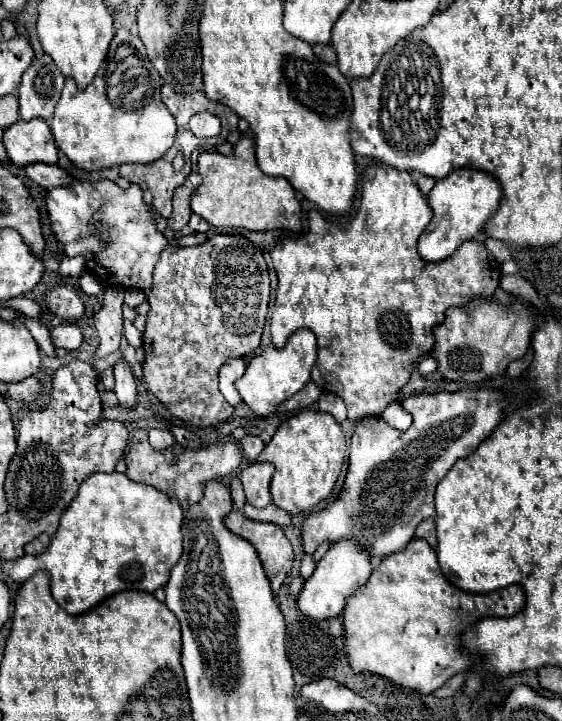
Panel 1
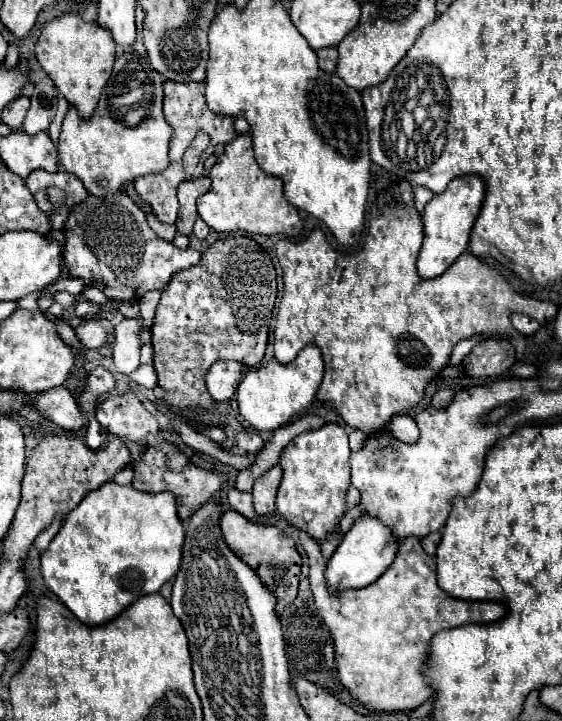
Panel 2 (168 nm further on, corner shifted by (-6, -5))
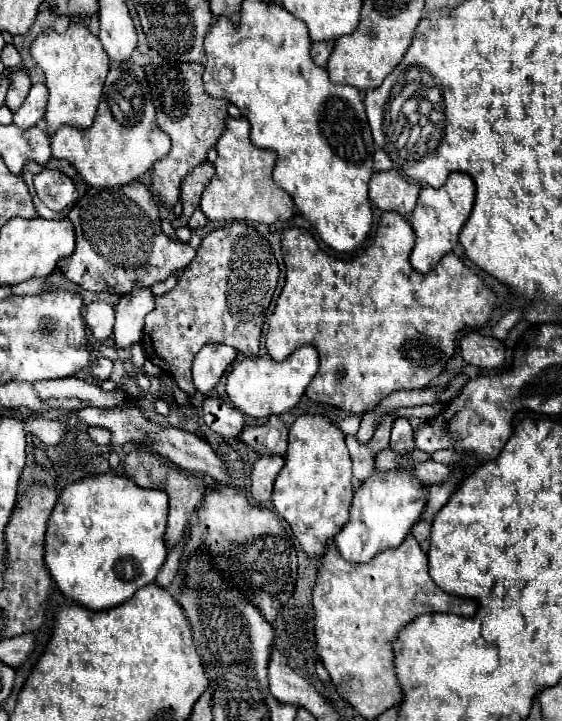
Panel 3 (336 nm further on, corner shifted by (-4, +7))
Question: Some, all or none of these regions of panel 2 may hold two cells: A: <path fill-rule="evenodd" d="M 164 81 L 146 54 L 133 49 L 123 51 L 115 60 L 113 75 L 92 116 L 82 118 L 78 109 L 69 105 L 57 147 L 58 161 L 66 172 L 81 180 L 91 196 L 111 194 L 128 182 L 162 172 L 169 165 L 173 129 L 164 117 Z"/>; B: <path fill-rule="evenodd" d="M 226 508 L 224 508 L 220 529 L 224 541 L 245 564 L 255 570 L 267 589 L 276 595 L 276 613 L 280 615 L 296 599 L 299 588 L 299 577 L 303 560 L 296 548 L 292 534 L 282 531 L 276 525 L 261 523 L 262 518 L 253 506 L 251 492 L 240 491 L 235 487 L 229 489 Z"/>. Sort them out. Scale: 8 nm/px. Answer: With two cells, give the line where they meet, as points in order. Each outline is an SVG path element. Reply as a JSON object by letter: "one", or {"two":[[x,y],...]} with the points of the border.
{"A":"one","B":{"two":[[226,506],[231,506],[247,519],[260,523]]}}

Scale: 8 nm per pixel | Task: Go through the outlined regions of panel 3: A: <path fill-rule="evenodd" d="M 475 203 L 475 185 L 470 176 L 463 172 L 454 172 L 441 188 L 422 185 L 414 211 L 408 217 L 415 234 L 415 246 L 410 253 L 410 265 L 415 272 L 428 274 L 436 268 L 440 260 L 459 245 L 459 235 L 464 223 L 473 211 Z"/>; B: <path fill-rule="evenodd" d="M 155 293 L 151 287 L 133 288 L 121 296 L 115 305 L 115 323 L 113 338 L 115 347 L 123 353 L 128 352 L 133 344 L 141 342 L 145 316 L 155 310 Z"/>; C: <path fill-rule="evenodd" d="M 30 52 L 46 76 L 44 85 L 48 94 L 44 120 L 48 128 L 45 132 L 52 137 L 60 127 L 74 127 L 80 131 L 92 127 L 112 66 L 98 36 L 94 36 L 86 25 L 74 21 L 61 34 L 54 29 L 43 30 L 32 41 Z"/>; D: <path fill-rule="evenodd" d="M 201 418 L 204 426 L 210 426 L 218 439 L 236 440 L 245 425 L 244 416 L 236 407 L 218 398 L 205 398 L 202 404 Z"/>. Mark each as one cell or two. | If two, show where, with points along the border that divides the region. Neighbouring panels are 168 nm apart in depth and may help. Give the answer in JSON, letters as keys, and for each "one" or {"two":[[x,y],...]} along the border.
{"A":"one","B":"one","C":"one","D":"one"}

